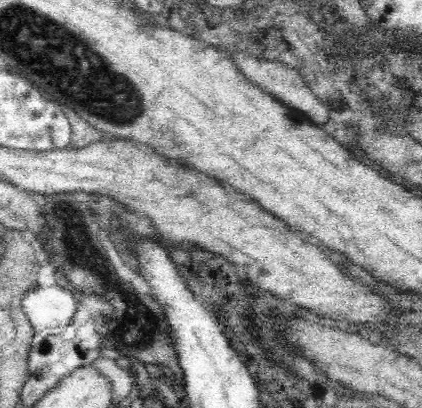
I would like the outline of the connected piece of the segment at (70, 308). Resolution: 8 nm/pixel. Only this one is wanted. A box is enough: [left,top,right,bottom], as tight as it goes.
[22,285,76,329]

